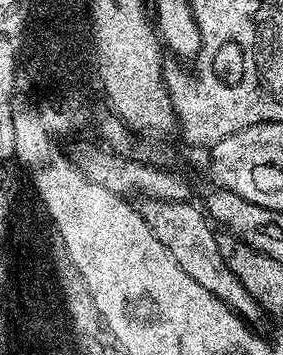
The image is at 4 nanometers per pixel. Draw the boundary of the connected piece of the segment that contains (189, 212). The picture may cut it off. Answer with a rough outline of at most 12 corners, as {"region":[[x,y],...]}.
{"region":[[147,198],[140,218],[202,287],[245,321],[260,304],[188,201]]}

